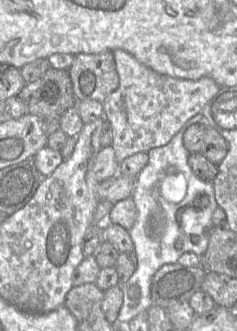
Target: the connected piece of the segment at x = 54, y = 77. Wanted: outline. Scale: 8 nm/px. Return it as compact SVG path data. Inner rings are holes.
M52 67L36 80L26 83L17 96L27 105L28 113L44 120L50 117L61 117L67 109L78 103L68 70Z

